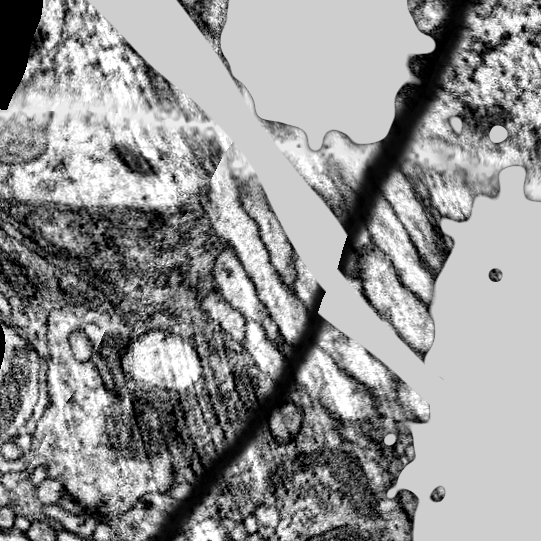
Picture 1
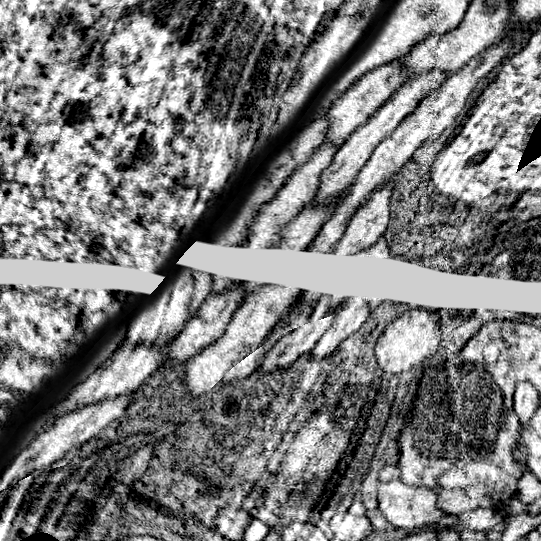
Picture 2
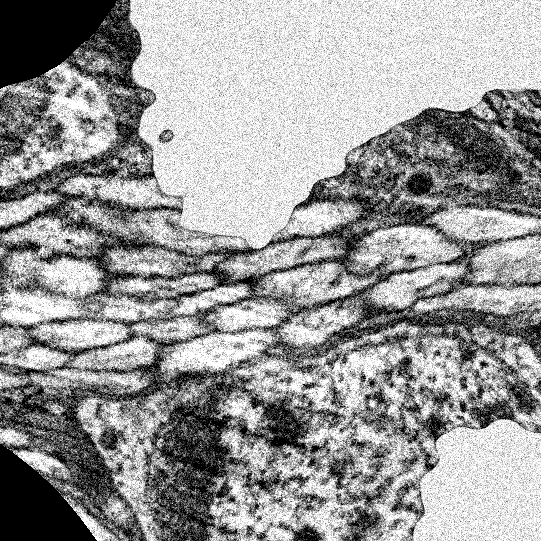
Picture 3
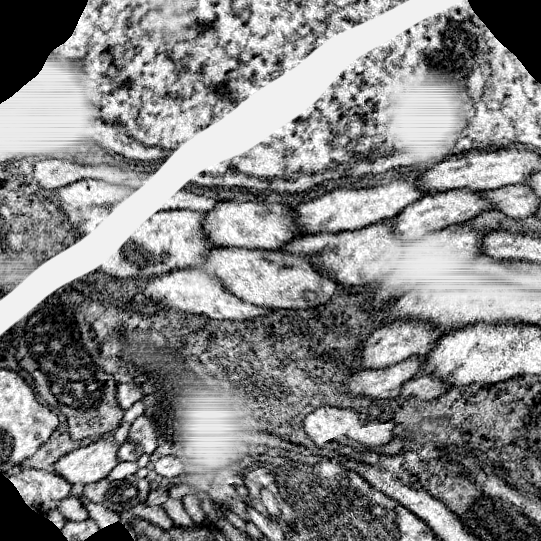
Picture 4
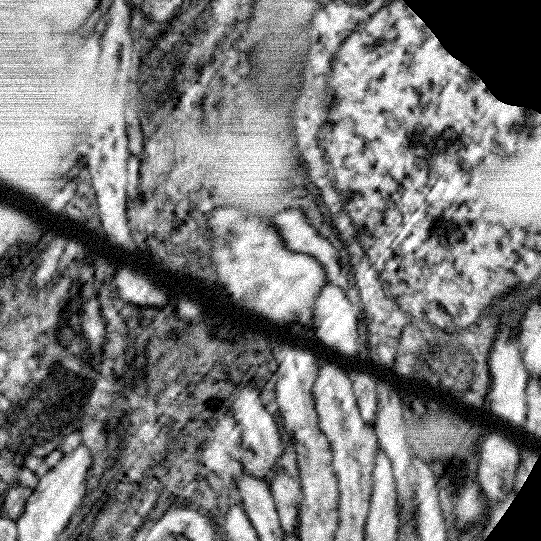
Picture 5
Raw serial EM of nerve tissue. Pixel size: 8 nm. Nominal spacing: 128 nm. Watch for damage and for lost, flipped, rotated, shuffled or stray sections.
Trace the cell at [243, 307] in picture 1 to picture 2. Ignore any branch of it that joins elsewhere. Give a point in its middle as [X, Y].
[365, 228]

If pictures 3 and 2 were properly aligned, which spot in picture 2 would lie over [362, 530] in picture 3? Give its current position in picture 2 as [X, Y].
[9, 120]

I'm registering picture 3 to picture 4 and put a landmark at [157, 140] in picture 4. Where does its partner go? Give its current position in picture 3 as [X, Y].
[436, 340]

